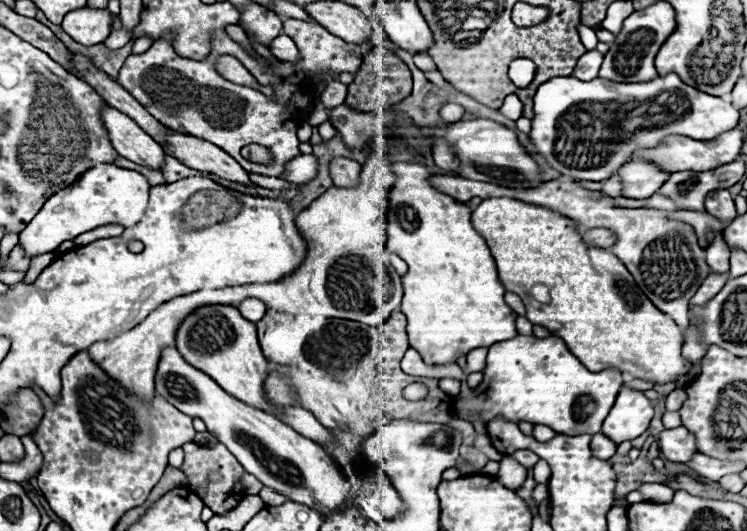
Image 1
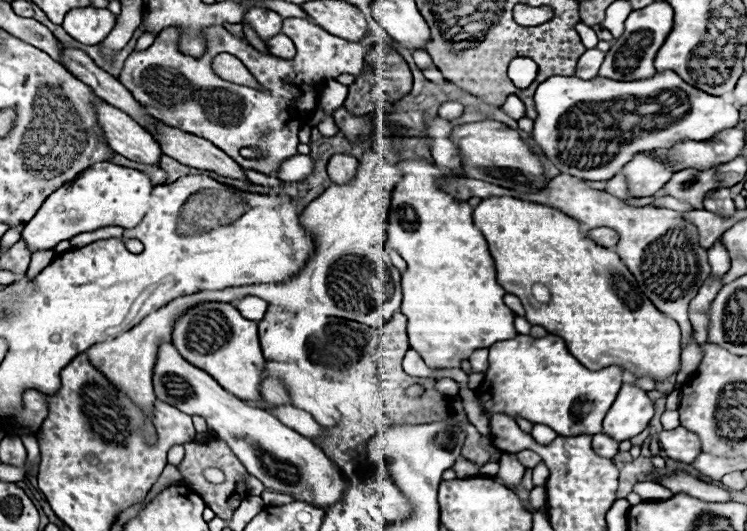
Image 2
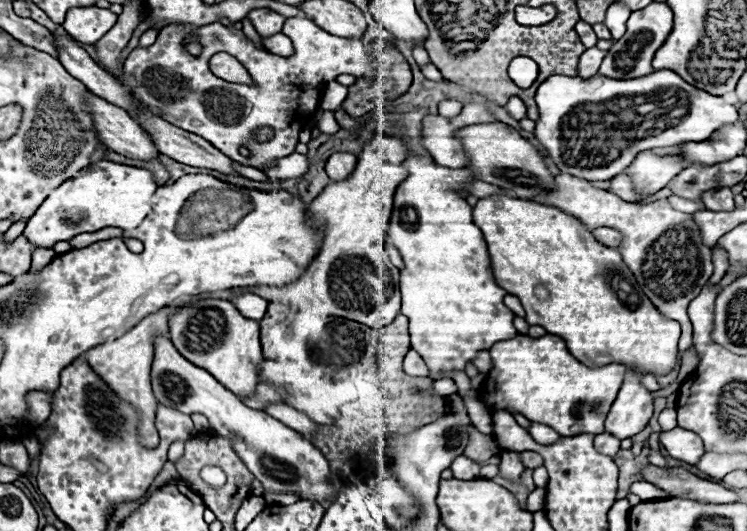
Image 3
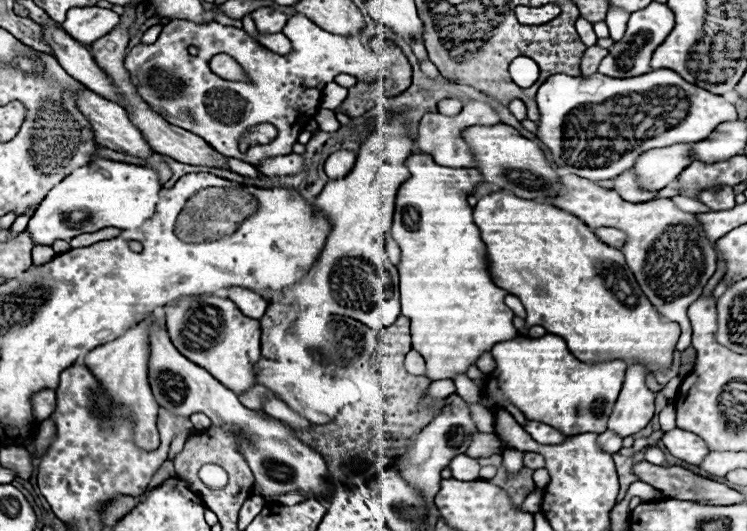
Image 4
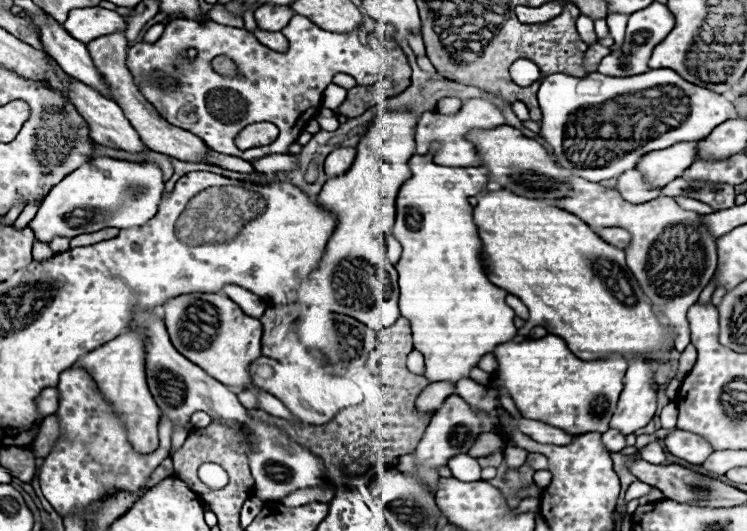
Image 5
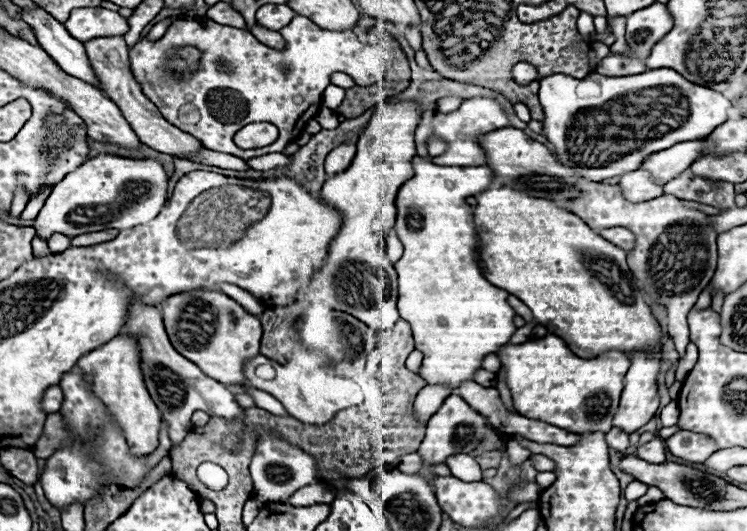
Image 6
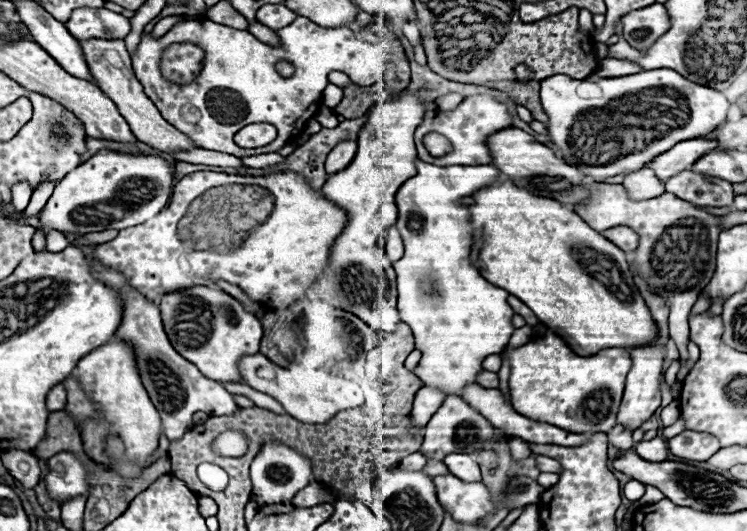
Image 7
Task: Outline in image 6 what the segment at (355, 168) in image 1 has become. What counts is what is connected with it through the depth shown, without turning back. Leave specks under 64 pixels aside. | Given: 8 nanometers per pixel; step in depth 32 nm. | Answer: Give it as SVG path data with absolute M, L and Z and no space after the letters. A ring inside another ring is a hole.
M340 144L326 158L326 174L334 176L344 172L352 164L354 156L356 156L356 144Z

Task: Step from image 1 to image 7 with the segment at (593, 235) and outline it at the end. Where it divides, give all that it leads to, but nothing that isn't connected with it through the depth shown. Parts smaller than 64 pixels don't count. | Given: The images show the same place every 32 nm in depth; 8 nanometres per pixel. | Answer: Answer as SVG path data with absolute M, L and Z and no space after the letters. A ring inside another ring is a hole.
M618 226L618 228L608 228L606 232L602 232L610 242L614 242L620 250L624 252L634 252L634 248L638 246L638 234L628 228L628 226Z

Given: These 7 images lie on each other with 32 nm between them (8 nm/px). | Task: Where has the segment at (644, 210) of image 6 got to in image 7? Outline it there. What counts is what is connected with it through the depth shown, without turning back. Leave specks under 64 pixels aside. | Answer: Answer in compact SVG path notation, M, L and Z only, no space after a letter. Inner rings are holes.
M594 184L594 196L586 204L574 206L574 210L594 228L606 230L618 224L626 224L640 234L640 244L634 252L634 266L640 276L648 282L652 292L666 296L672 302L670 310L670 338L676 342L680 361L688 357L687 345L690 341L688 319L694 302L702 288L710 282L714 274L716 260L716 244L720 236L720 216L706 212L700 206L694 206L686 200L680 200L674 194L664 192L662 196L648 200L630 200L626 188L622 184Z

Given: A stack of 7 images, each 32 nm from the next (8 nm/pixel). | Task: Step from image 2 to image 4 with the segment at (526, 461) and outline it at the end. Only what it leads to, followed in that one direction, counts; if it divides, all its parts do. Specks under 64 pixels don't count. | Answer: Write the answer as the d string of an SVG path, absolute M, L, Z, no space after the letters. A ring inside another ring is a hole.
M526 452L526 456L524 456L524 466L532 468L532 470L546 468L546 460L544 460L544 456L540 456L540 454L536 454L536 452Z

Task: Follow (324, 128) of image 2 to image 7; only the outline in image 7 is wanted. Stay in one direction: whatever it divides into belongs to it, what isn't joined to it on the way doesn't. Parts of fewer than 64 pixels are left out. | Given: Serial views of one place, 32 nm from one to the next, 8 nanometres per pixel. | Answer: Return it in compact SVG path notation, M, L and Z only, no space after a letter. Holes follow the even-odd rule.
M320 108L316 120L324 126L324 128L336 128L338 126L338 120L336 120L336 114L332 108Z

